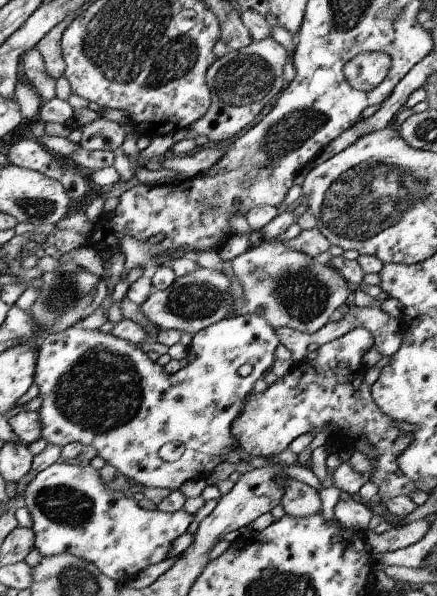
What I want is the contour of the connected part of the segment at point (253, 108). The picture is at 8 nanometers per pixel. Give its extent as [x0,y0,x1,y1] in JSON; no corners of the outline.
[173,37,289,145]

